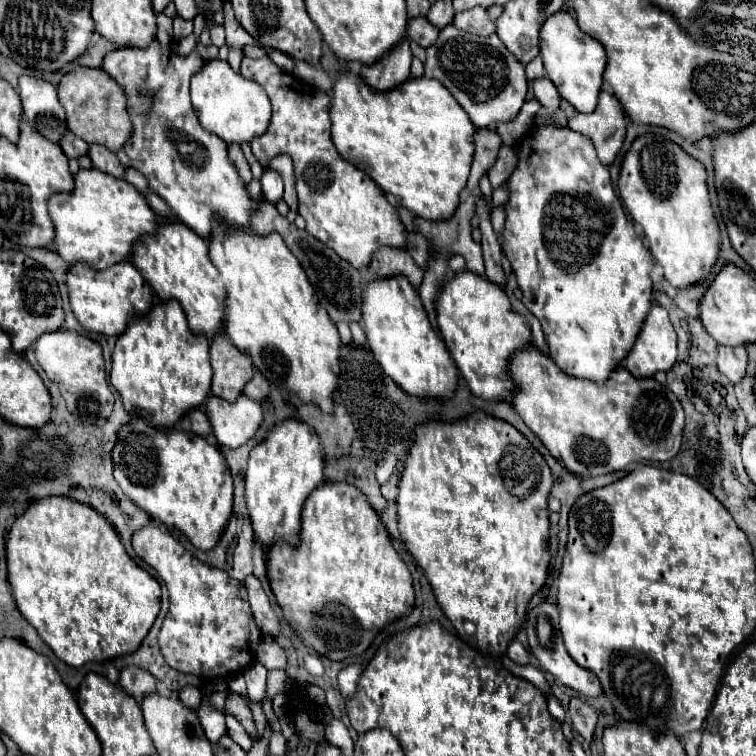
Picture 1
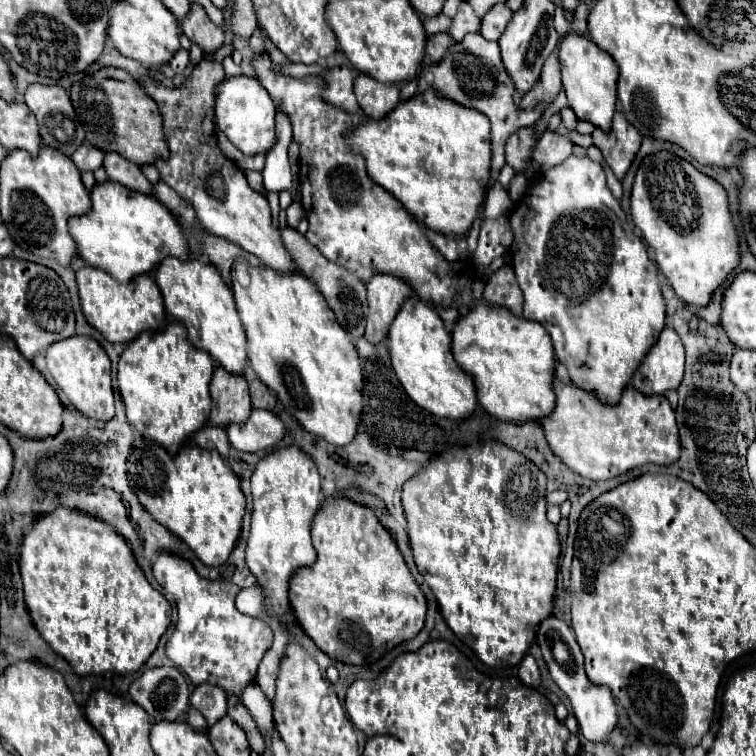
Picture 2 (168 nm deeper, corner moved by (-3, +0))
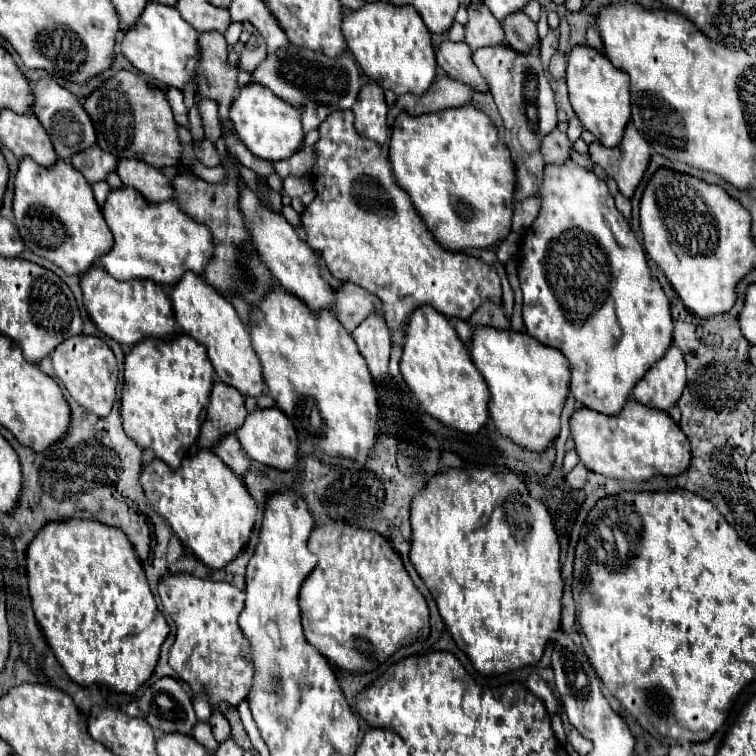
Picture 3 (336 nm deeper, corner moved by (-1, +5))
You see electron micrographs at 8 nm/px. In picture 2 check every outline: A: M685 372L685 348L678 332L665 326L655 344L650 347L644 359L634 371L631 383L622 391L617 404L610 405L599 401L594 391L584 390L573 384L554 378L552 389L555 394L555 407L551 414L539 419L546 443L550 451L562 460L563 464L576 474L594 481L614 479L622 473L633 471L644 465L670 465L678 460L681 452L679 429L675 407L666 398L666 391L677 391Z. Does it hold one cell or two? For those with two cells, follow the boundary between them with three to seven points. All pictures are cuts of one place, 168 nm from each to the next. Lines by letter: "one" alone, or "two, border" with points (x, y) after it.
A: two, border (630, 383), (643, 394), (664, 395)

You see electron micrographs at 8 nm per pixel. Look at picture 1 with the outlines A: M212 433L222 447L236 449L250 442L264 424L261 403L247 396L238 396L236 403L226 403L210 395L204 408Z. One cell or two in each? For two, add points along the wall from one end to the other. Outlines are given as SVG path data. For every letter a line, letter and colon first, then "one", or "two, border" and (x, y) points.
A: one

